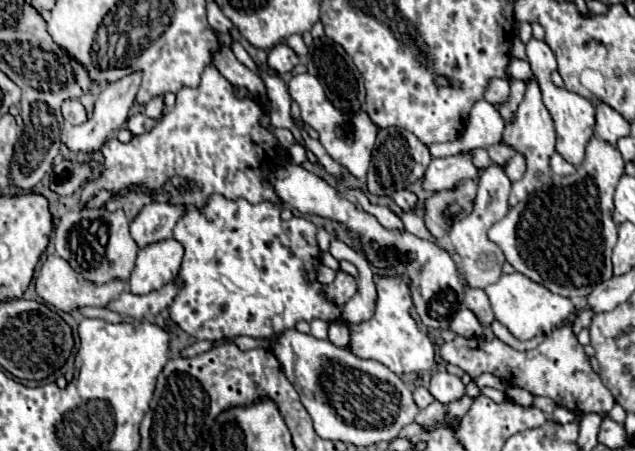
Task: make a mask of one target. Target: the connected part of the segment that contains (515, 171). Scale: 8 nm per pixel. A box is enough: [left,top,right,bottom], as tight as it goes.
[504,153,526,180]

